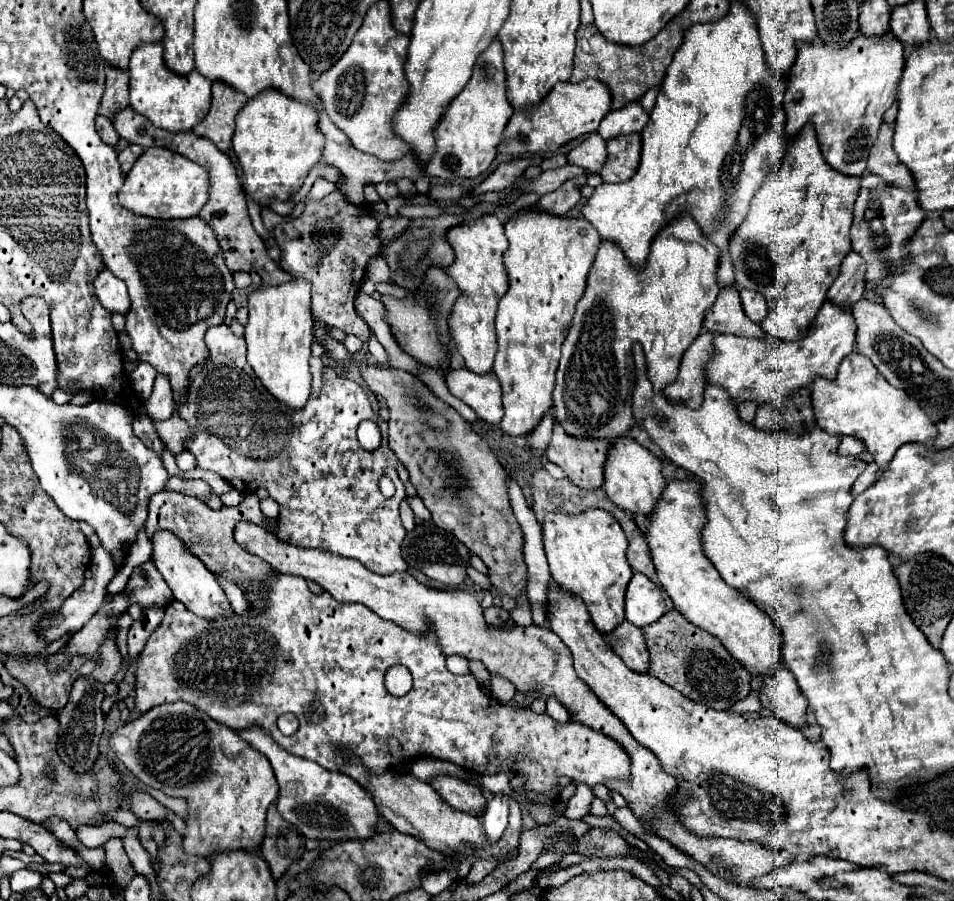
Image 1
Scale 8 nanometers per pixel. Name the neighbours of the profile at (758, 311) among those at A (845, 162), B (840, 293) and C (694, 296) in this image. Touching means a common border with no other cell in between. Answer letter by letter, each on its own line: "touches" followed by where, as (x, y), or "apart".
A: apart
B: apart
C: apart

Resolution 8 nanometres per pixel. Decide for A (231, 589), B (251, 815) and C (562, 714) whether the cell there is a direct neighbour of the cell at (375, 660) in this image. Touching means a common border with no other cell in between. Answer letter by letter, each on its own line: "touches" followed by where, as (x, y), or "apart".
A: touches (244, 614)
B: touches (196, 708)
C: touches (555, 720)

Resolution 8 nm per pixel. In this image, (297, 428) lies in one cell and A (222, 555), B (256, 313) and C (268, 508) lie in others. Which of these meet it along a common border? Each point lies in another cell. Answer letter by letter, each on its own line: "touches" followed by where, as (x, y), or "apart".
A: touches (277, 526)
B: touches (265, 387)
C: touches (277, 503)

